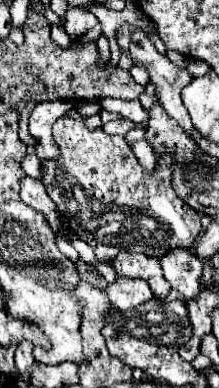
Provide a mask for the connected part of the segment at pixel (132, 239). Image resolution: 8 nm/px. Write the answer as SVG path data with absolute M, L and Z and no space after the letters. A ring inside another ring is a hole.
M75 110L63 114L52 131L61 158L43 162L43 184L67 216L71 230L93 246L101 260L115 258L119 252L143 252L161 258L171 248L193 248L201 232L201 216L171 188L171 154L157 156L155 170L149 174L123 136L109 136L103 130L89 132Z

